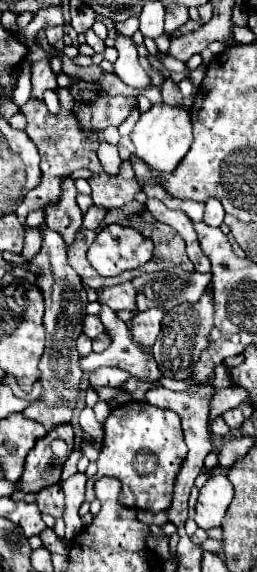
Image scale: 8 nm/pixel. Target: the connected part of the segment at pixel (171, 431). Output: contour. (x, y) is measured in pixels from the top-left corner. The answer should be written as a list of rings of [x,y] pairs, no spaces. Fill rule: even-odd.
[[[129,402],[113,408],[103,426],[105,438],[99,454],[99,470],[87,480],[87,502],[93,502],[93,484],[103,476],[113,476],[121,482],[121,506],[151,512],[167,510],[171,506],[175,476],[188,452],[179,416],[147,402]]]

